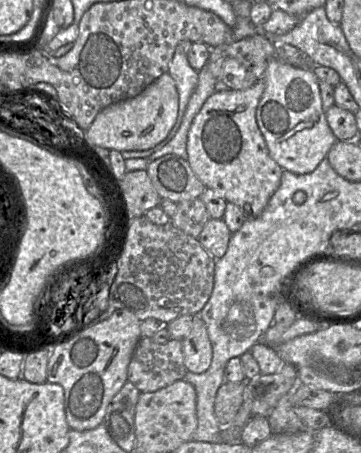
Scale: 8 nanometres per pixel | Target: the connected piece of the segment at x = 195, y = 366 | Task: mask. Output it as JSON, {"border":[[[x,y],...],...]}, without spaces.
{"border":[[[198,315],[193,316],[192,329],[181,341],[187,371],[195,374],[207,371],[212,361],[212,345],[206,324]]]}

